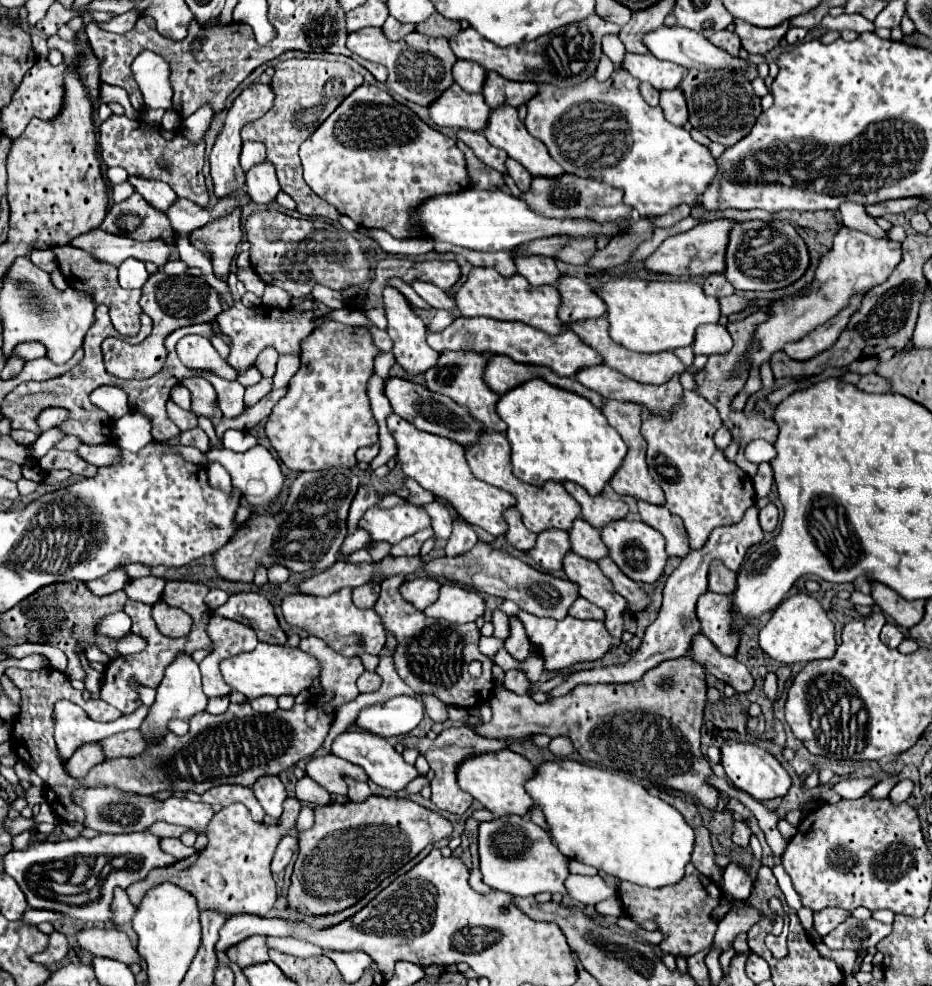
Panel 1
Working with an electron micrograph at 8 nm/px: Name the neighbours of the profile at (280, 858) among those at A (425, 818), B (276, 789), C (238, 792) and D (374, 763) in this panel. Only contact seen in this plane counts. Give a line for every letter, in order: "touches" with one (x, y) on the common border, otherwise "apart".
A: touches (297, 843)
B: apart
C: apart
D: apart

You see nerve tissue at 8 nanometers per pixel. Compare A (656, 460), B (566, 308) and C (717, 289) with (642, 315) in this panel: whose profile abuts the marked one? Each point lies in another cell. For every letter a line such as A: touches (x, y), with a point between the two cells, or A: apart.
A: apart
B: touches (602, 301)
C: touches (708, 295)

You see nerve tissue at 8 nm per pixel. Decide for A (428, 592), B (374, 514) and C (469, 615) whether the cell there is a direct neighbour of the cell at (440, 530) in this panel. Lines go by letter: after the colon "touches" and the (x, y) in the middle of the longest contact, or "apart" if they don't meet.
A: apart
B: touches (428, 515)
C: apart

